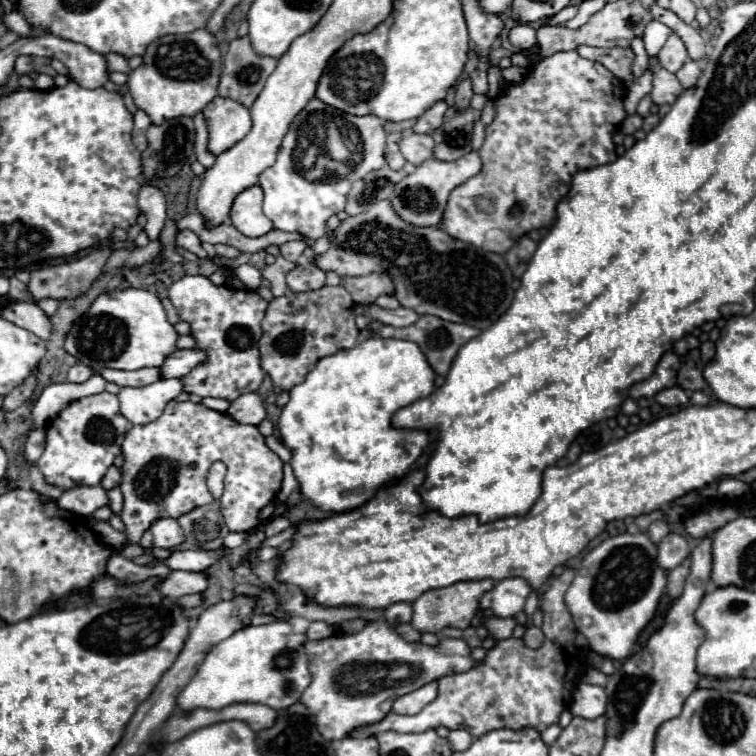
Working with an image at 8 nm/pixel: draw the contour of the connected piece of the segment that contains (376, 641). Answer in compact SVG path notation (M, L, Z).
M385 619L367 623L353 635L307 641L305 649L309 655L311 683L301 703L315 717L317 731L327 741L345 739L353 729L381 721L391 711L393 697L407 695L429 681L467 671L475 665L469 655L469 645L463 639L447 637L437 647L407 643Z

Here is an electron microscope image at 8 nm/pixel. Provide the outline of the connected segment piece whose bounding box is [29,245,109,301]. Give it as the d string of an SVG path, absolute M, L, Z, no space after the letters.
M109 245L95 247L85 257L61 265L39 267L31 271L29 291L35 301L45 297L75 299L83 295L91 287L91 283L103 273L107 257L109 257Z

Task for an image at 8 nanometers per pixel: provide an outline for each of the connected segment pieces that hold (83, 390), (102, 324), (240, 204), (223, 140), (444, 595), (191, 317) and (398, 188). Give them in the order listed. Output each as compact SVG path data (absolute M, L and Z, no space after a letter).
M93 375L85 383L57 383L45 387L33 407L33 427L51 423L71 401L103 391L105 379L101 375Z
M115 289L101 293L85 315L81 315L65 335L65 351L77 361L101 369L135 371L143 367L161 367L165 357L175 351L177 331L167 321L159 297L145 289Z
M253 185L237 195L231 209L231 225L247 237L261 237L273 229L273 223L263 215L263 189Z
M215 97L203 109L203 115L207 121L207 131L209 131L207 149L213 155L221 155L229 147L233 147L251 129L249 109L233 99Z
M481 579L481 581L461 581L461 583L455 583L451 587L427 591L413 603L411 625L421 633L439 633L445 627L467 629L471 625L475 609L479 607L483 593L487 593L489 589L493 589L493 581Z
M189 275L169 287L169 301L177 309L179 321L191 325L195 349L205 351L207 359L181 377L183 391L199 397L219 397L233 401L243 393L255 393L265 377L259 365L259 337L261 319L267 311L267 301L255 291L235 291L225 285L213 285L209 277Z
M471 151L465 157L461 157L457 161L449 161L449 163L447 161L437 161L437 159L423 161L421 165L415 167L413 173L405 175L395 185L395 191L389 195L389 203L393 205L393 211L397 213L397 217L401 217L409 225L437 227L443 221L443 213L445 213L449 193L455 187L463 185L467 179L475 177L479 171L481 171L481 159L479 159L477 151Z

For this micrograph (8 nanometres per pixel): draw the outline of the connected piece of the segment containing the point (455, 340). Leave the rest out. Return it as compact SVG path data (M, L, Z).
M421 315L417 319L417 323L409 325L409 327L391 327L391 325L383 325L383 323L377 323L377 321L371 321L365 329L361 329L361 337L393 337L393 339L407 339L407 341L413 341L419 345L419 349L423 351L423 355L427 357L431 369L445 377L449 373L449 367L451 367L451 359L455 359L457 351L461 345L465 345L469 339L477 337L481 331L477 327L471 327L471 325L465 325L465 323L449 323L449 321L441 321L439 317L433 317L433 315Z

